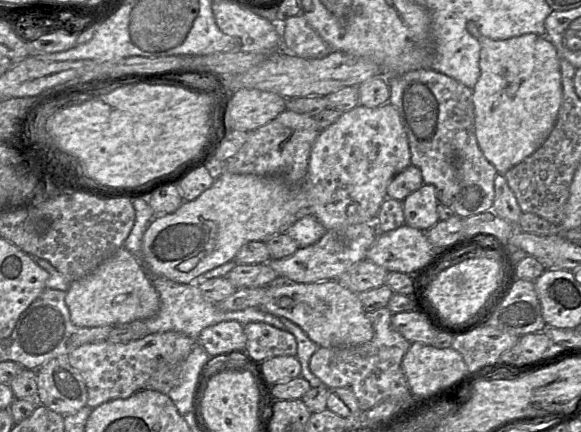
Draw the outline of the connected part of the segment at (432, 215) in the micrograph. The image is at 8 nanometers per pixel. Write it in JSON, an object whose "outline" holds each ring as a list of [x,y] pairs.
{"outline":[[[423,184],[403,201],[405,224],[421,231],[428,231],[438,221],[436,188]]]}

